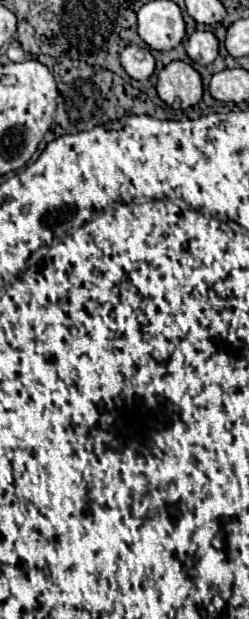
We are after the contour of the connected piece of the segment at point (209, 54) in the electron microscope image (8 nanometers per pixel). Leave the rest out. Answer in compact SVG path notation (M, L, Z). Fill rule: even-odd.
M194 31L186 43L188 57L198 65L210 65L218 55L218 39L210 31Z

